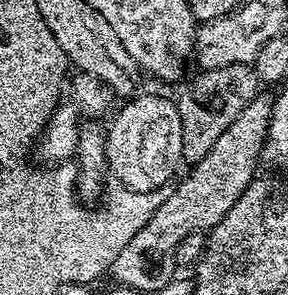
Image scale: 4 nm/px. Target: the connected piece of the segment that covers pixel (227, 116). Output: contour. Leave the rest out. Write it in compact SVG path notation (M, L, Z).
M234 65L209 69L198 74L191 81L191 86L177 97L177 104L181 115L183 161L194 163L205 159L213 145L225 131L229 131L231 124L245 111L253 99L260 96L261 78L251 65Z

